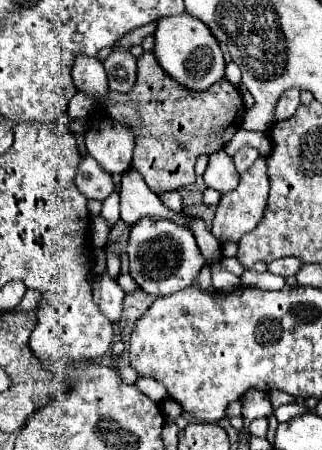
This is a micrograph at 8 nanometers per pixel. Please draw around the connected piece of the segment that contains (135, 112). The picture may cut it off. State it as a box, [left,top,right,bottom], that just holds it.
[105,51,245,193]

